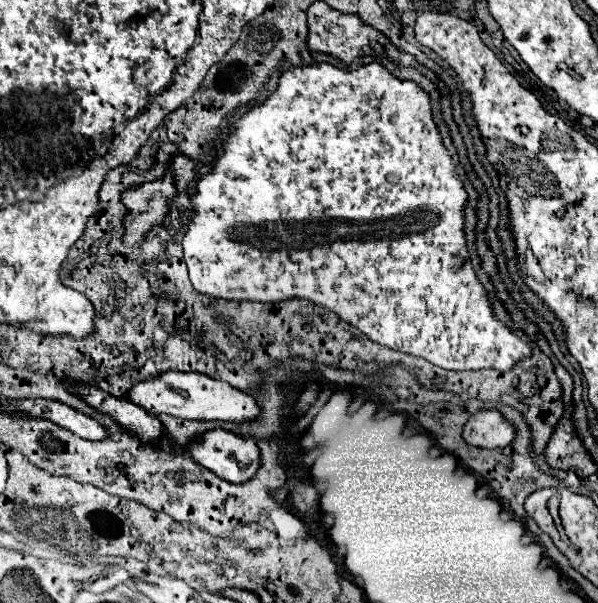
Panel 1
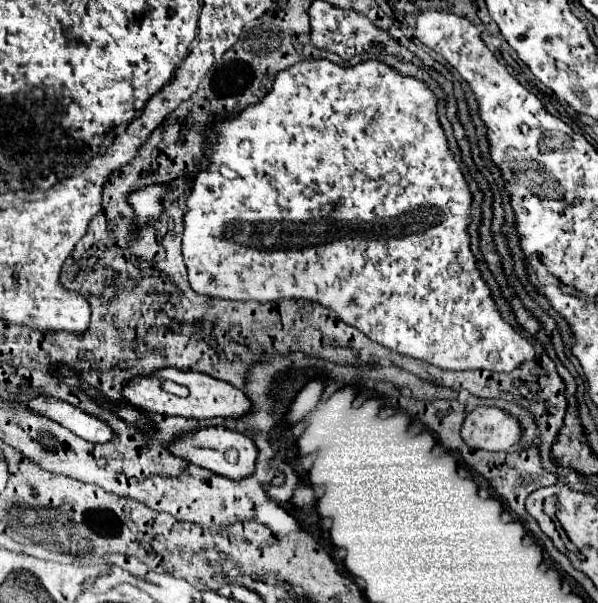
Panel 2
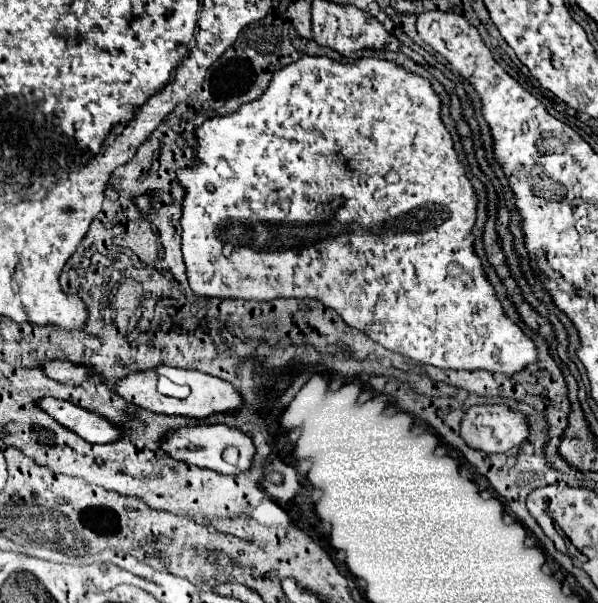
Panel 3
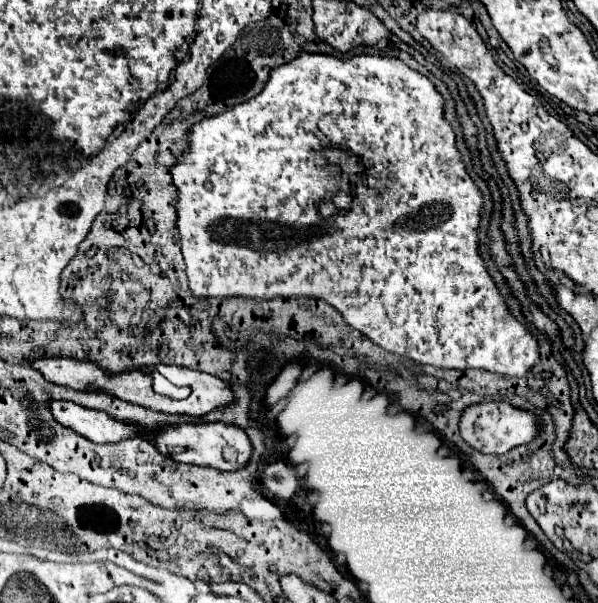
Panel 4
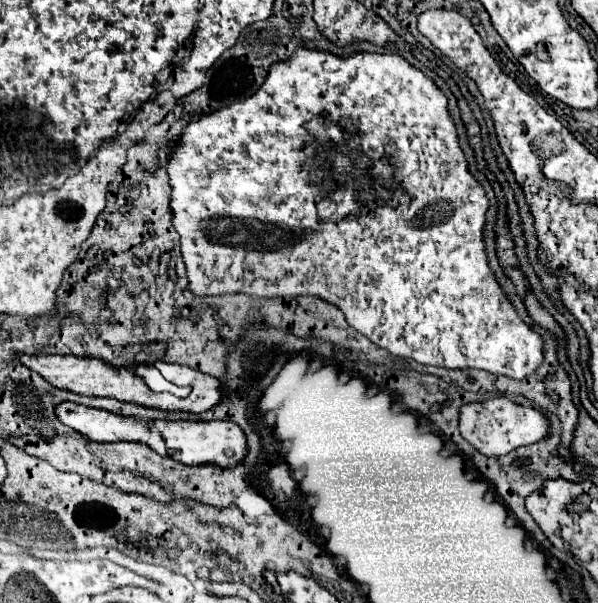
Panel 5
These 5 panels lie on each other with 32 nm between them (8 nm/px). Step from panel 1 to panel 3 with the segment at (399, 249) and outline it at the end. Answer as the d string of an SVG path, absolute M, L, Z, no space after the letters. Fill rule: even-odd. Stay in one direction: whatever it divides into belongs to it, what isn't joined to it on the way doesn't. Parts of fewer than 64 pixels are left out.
M304 56L294 64L288 64L286 68L276 70L270 80L270 88L266 88L260 100L242 104L238 112L206 120L202 126L196 128L196 134L204 136L196 136L194 164L176 170L176 182L184 188L180 216L182 254L192 292L196 296L206 298L244 298L244 300L274 300L278 296L316 298L324 302L324 306L336 310L348 326L364 332L370 340L378 342L386 350L438 368L452 370L482 368L512 376L522 372L528 364L534 364L534 360L538 360L536 344L532 342L530 336L524 334L524 330L516 322L512 322L504 314L496 290L486 278L482 262L474 252L472 226L476 224L478 194L472 182L468 180L464 166L458 160L458 154L452 146L452 134L440 118L440 106L442 100L434 92L432 84L426 78L402 68L396 62L380 58L358 58L354 62L338 62L326 56ZM316 130L320 134L316 134ZM218 160L222 160L222 176L218 176ZM342 160L348 160L350 170L344 168ZM388 172L398 174L396 184L386 182ZM340 196L346 198L346 206L334 208L330 214L326 214L320 204L332 202Z

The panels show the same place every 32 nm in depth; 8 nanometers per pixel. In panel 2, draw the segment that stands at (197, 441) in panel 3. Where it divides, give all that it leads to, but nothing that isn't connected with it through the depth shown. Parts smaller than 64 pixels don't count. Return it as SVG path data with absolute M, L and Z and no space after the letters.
M210 426L210 428L198 428L194 432L184 432L182 436L178 436L176 440L172 440L168 444L170 454L182 458L182 460L190 460L190 464L198 464L202 468L208 468L220 476L232 478L232 480L240 480L244 476L250 476L254 472L254 464L256 464L256 444L252 442L252 438L236 432L236 430L226 430L224 426Z

